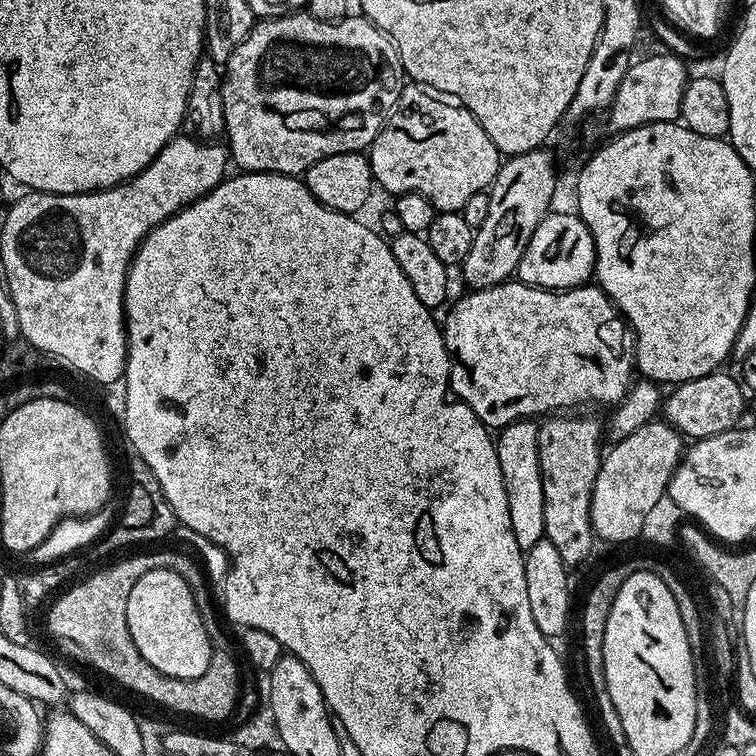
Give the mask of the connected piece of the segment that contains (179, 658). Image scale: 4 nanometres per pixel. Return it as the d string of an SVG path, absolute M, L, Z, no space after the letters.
M157 570L142 574L127 599L126 624L142 657L146 658L150 665L159 668L162 674L176 679L194 679L206 674L206 666L210 666L214 645L206 634L206 626L194 602L194 594L190 594L190 583L181 573L174 570Z

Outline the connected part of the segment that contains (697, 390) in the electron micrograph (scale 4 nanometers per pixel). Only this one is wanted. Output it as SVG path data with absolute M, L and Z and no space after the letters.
M717 370L706 374L702 378L687 380L675 385L672 392L667 393L662 404L662 416L671 428L675 428L681 437L689 438L693 441L705 440L714 434L729 432L731 428L737 427L741 423L740 415L744 412L745 389L741 381L736 380L725 370Z

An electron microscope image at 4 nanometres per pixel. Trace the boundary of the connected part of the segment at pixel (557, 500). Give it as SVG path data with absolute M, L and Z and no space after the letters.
M580 414L549 415L538 430L538 462L546 502L544 534L547 540L554 542L558 554L562 554L562 562L569 566L582 563L592 552L590 502L602 459L601 421L599 424L592 416L576 415Z

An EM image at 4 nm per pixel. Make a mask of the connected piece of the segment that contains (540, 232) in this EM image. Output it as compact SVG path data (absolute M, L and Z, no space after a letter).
M550 212L544 217L530 238L530 245L519 262L516 276L523 284L564 291L567 288L581 287L591 279L595 271L596 247L593 236L579 213L555 212Z

